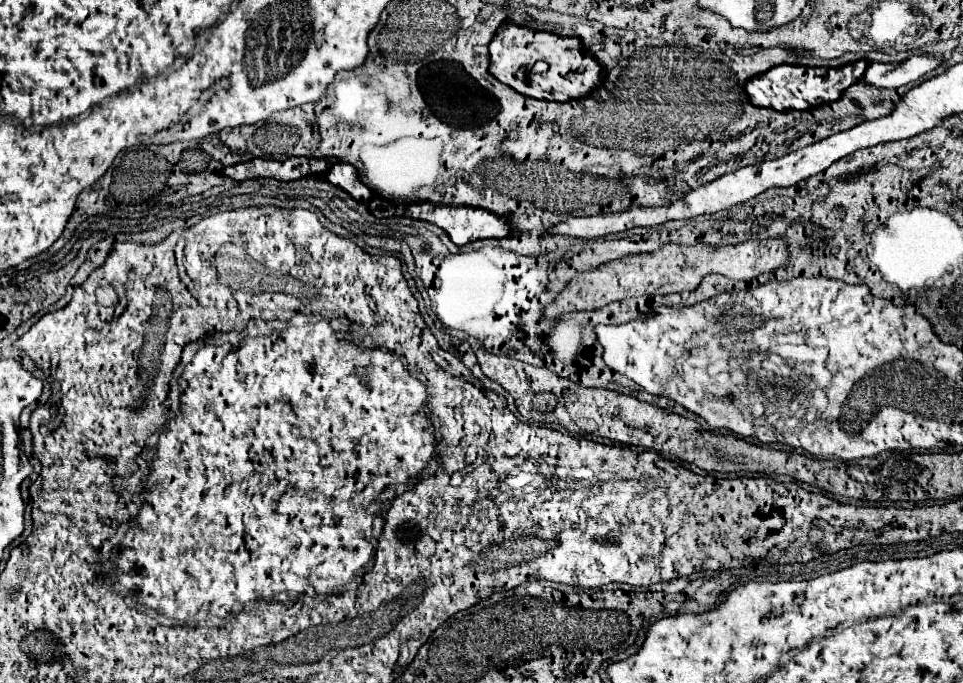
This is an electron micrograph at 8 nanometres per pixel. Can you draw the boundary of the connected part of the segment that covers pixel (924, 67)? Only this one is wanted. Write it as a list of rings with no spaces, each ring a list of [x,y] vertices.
[[[913,55],[899,63],[869,63],[861,81],[877,89],[897,89],[917,81],[927,71],[933,71],[939,63],[941,59],[931,55]]]

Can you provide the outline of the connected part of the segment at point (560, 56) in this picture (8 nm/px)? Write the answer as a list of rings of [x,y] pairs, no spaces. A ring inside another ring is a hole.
[[[509,21],[501,23],[499,31],[493,35],[489,43],[489,55],[489,73],[497,81],[513,87],[517,93],[533,99],[569,101],[585,97],[601,83],[601,77],[605,77],[601,65],[579,51],[579,39],[559,37],[545,31],[533,31],[525,25],[515,25]],[[535,61],[545,61],[549,69],[545,73],[533,73],[531,67]]]

